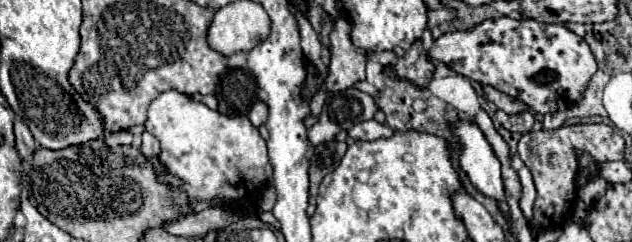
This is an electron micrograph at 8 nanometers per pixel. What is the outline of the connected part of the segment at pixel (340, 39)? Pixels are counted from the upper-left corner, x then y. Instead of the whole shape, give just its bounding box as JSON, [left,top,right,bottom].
[324,16,366,92]

